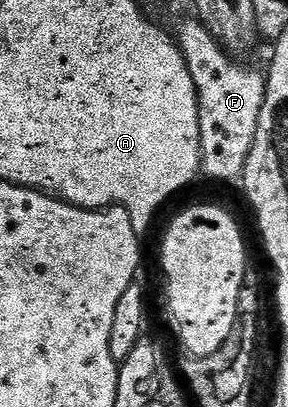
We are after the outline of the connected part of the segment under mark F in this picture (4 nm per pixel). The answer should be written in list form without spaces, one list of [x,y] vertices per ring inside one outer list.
[[[191,17],[185,20],[173,31],[173,38],[185,57],[185,65],[189,65],[189,77],[193,77],[193,85],[199,98],[202,174],[211,179],[238,180],[245,169],[249,149],[253,149],[253,137],[257,137],[257,123],[261,121],[261,107],[267,93],[267,75],[263,71],[254,71],[251,67],[238,67],[223,44],[213,37],[210,29],[204,23],[200,23],[198,18]]]

